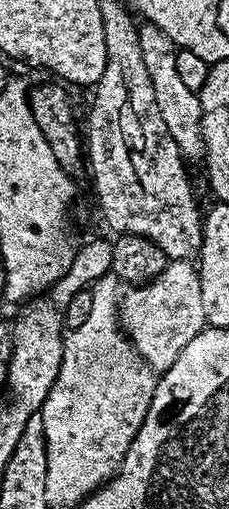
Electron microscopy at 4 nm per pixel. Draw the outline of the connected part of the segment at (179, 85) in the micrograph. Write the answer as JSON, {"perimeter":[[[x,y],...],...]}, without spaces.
{"perimeter":[[[145,24],[139,29],[139,48],[143,48],[143,65],[146,66],[153,85],[155,106],[175,138],[186,161],[200,161],[205,155],[205,145],[201,136],[202,106],[200,95],[189,88],[179,78],[175,65],[178,46],[161,31],[160,25]]]}

